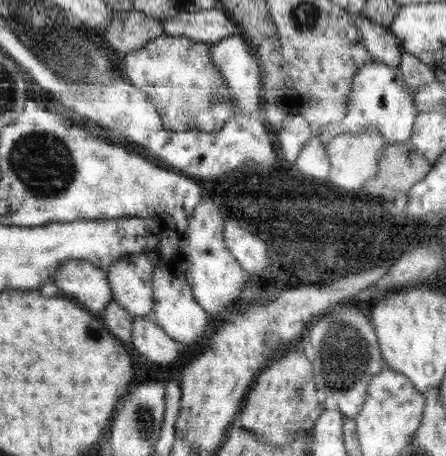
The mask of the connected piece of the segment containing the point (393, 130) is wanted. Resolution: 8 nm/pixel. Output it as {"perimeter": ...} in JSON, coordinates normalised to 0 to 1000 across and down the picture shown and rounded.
{"perimeter":[[[836,132],[816,140],[807,158],[789,171],[785,206],[778,206],[780,246],[771,263],[733,272],[717,285],[704,285],[704,296],[726,316],[747,307],[760,294],[798,294],[814,276],[841,276],[874,318],[917,309],[926,272],[935,259],[926,211],[904,180],[895,149],[843,138]]]}

